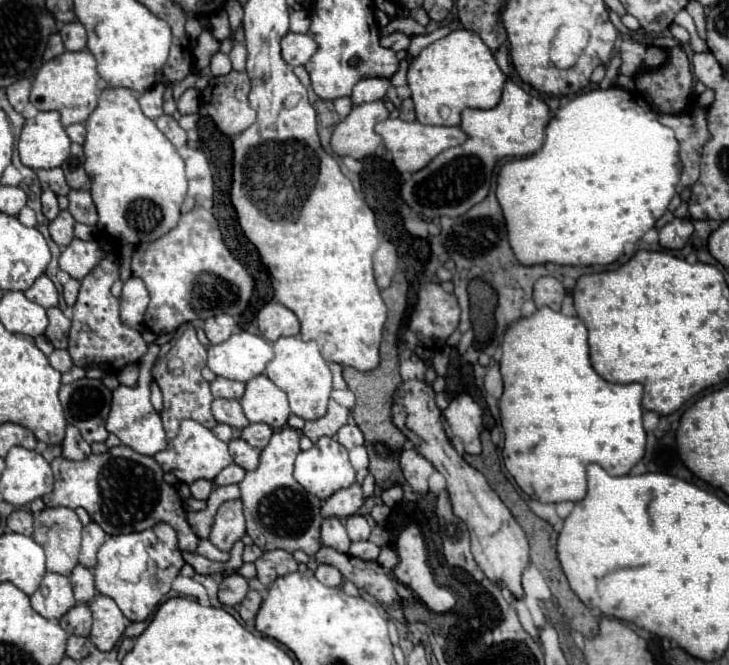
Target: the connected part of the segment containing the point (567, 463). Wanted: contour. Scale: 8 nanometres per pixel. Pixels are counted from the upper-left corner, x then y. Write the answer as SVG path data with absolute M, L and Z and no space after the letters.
M549 306L539 308L533 316L521 318L515 324L509 326L505 332L503 344L501 344L501 374L505 382L503 396L499 398L499 410L501 410L501 424L505 432L505 446L503 446L503 462L509 474L515 478L519 488L529 496L539 502L553 502L553 470L587 470L589 464L599 464L605 468L605 472L613 476L623 476L627 474L645 454L645 430L643 430L643 408L641 408L641 396L643 396L643 386L641 384L611 384L603 380L591 366L589 356L589 346L587 346L587 328L577 316L565 316L561 312L551 310Z

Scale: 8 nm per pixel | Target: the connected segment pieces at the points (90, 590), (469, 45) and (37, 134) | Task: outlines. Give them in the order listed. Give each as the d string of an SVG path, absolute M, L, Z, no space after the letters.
M75 566L71 572L71 584L73 584L73 592L75 592L75 600L77 602L89 602L97 590L95 590L95 582L93 582L93 572L85 566Z
M459 28L421 50L409 66L407 80L415 102L415 114L421 124L459 126L465 108L497 106L507 76L497 66L493 52L479 34Z
M55 110L27 120L19 136L21 162L33 170L57 168L69 158L71 140Z

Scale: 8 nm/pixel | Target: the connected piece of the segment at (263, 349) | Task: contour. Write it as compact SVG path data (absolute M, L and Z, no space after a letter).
M237 332L229 340L209 346L207 366L223 378L249 382L265 372L267 362L273 358L269 340L249 332Z

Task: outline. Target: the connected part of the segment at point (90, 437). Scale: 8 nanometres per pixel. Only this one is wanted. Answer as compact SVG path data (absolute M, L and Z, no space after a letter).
M83 378L61 386L59 400L63 404L67 422L77 426L89 444L105 442L105 420L109 416L111 390L101 380Z

